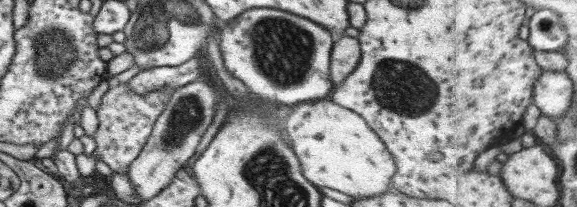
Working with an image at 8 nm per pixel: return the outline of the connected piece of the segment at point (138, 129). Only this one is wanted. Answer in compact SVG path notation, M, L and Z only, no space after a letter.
M127 82L109 86L100 100L97 111L95 111L98 120L93 138L95 148L88 155L81 153L74 156L77 172L80 176L89 177L95 171L96 158L101 160L112 173L119 175L127 173L127 166L131 165L141 152L147 137L150 135L153 123L165 107L163 100L161 100L161 94L163 94L163 89L147 92L145 96L139 98L139 94L129 90Z

